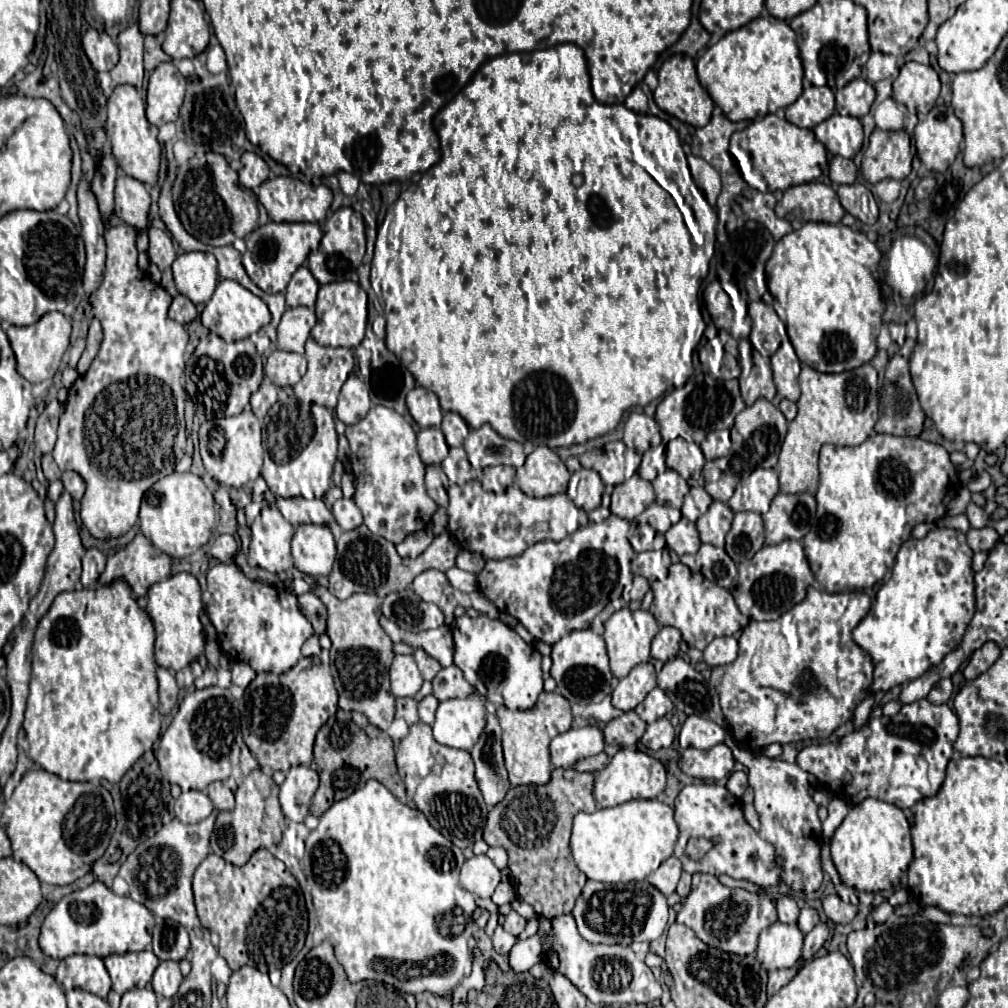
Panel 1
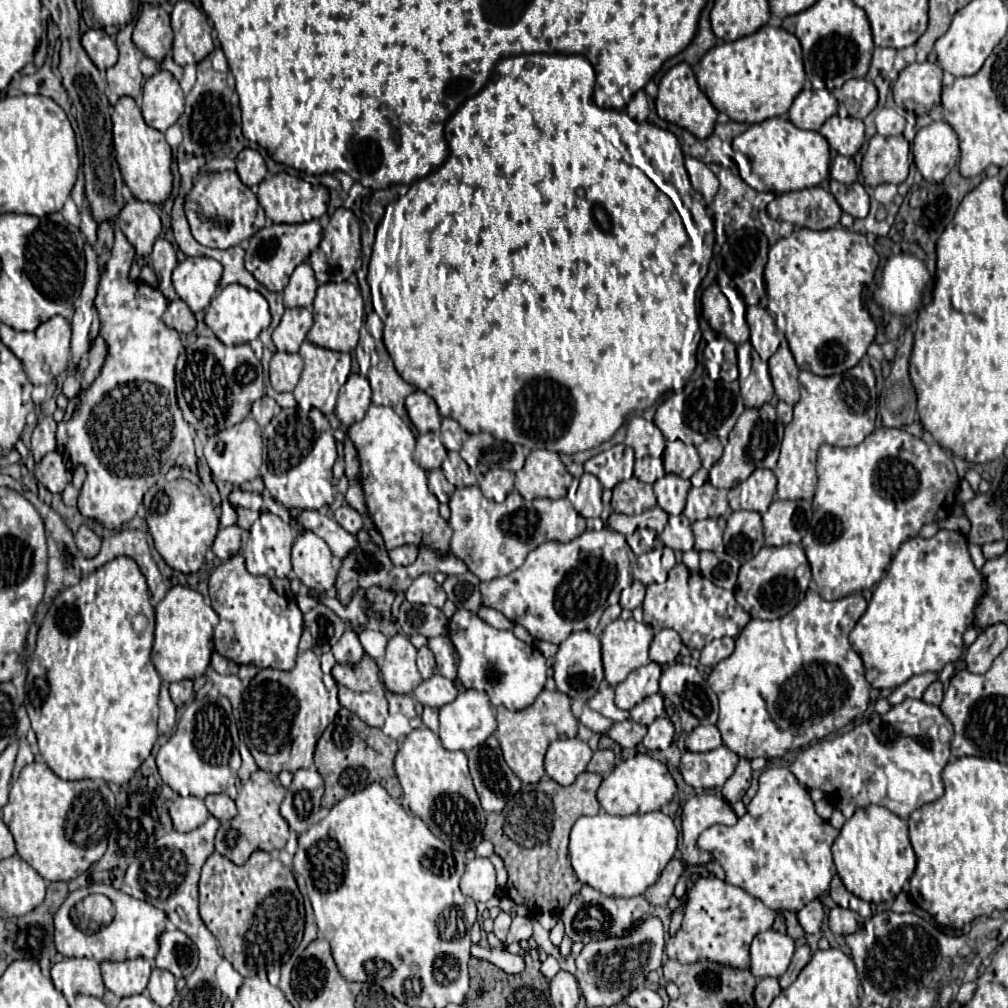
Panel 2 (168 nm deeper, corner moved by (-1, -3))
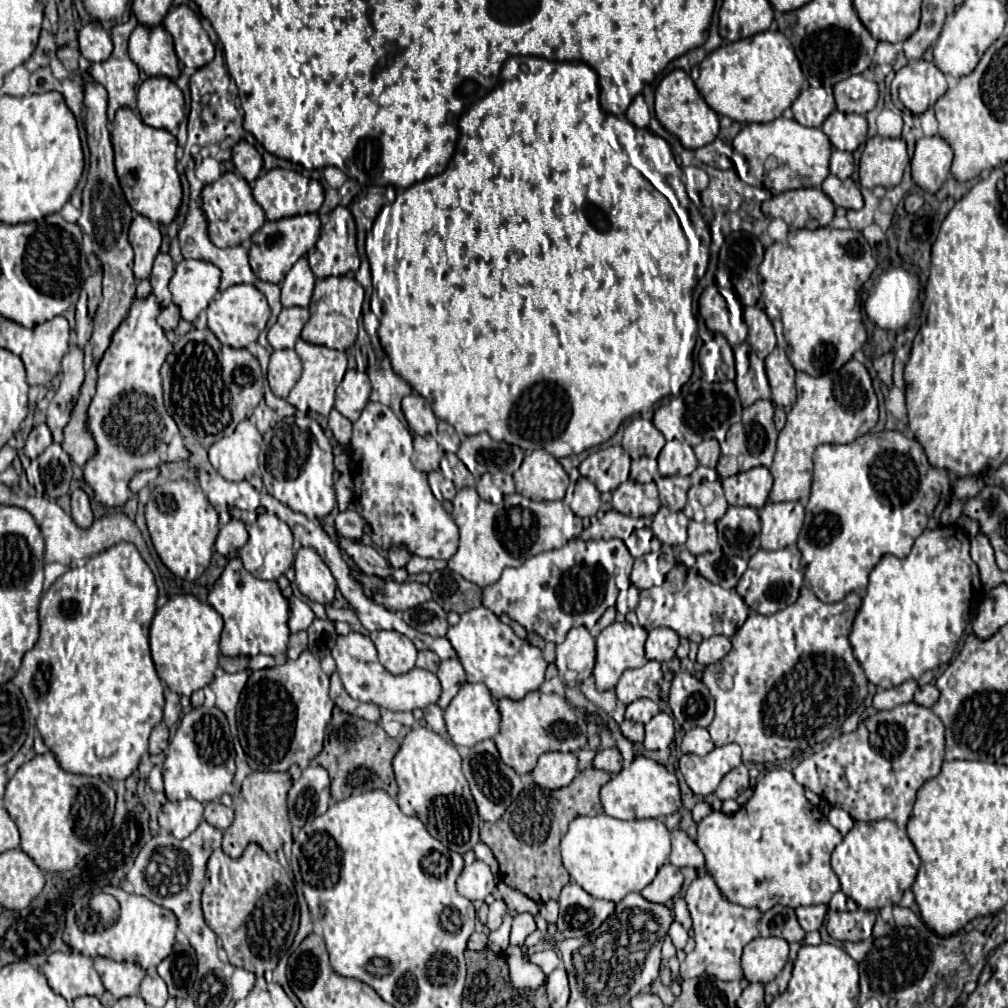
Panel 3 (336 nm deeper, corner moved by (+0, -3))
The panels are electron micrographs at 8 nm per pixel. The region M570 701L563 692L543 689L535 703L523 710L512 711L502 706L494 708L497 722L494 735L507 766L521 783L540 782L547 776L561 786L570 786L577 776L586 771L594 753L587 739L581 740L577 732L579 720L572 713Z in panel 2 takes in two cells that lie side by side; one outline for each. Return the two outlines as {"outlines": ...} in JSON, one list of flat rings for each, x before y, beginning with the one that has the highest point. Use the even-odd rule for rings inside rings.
{"outlines":[[[543,689,535,703,523,710,512,711,502,706,494,708,497,722,494,735,501,746,507,766,519,777,521,783,540,782,546,776,544,759,551,742,562,737,580,736,577,732,577,727,580,729,579,720,572,713,570,701,569,696,563,692]],[[582,737,558,738,549,744,544,759,546,776,561,786,570,786,577,776,586,771,593,757,587,739]]]}

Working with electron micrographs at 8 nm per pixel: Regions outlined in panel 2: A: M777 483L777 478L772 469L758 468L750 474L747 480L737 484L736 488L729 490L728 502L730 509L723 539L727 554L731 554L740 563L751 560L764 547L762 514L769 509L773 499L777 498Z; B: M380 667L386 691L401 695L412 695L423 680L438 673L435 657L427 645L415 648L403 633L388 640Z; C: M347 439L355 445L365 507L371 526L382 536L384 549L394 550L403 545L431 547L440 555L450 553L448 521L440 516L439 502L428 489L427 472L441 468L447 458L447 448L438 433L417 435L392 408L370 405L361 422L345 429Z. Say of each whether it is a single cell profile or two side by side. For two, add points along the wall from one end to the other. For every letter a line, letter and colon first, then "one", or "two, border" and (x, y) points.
A: two, border (729, 512), (747, 509), (756, 511), (761, 515)
B: two, border (418, 648), (415, 663), (423, 679)
C: two, border (417, 435), (415, 437), (413, 453), (417, 463), (426, 473)

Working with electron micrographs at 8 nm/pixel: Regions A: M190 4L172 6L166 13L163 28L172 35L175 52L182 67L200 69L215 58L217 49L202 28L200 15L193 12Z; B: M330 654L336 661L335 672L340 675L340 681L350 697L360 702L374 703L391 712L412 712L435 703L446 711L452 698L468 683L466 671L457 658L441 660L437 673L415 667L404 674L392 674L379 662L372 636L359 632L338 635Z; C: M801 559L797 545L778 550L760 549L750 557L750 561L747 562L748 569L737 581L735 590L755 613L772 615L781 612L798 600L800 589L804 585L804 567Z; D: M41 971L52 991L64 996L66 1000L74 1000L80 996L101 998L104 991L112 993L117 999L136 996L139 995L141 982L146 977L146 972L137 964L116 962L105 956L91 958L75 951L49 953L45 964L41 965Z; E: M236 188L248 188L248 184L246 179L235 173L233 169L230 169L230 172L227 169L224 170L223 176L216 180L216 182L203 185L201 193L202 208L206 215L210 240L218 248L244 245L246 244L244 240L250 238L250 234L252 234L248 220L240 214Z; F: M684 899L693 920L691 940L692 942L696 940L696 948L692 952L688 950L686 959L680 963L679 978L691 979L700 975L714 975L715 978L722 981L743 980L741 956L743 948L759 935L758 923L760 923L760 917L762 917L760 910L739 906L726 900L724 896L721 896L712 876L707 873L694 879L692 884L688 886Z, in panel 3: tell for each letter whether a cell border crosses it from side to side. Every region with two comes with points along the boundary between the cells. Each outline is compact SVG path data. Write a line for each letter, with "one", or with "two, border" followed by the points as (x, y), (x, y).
A: one
B: two, border (437, 673), (440, 685), (437, 703)
C: one
D: two, border (93, 958), (93, 968), (99, 975), (105, 990)
E: one
F: one

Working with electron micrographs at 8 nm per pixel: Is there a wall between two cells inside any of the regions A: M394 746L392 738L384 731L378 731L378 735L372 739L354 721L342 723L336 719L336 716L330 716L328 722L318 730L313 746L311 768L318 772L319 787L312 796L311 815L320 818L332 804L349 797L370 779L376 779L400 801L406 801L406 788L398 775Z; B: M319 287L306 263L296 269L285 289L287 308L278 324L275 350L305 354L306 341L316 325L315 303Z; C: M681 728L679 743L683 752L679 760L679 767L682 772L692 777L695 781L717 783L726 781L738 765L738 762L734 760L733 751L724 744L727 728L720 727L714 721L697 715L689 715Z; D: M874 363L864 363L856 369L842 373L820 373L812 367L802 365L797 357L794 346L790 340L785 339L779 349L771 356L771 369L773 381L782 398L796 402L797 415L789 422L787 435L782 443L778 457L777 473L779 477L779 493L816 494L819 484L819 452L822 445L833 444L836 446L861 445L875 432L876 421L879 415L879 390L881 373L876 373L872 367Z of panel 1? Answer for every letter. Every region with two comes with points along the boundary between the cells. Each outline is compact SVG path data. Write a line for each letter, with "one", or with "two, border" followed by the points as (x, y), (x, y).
A: one
B: two, border (287, 307), (303, 305), (314, 310)
C: two, border (723, 743), (715, 744), (706, 749), (687, 746), (683, 750)
D: two, border (802, 365), (798, 374), (800, 394), (797, 402)

